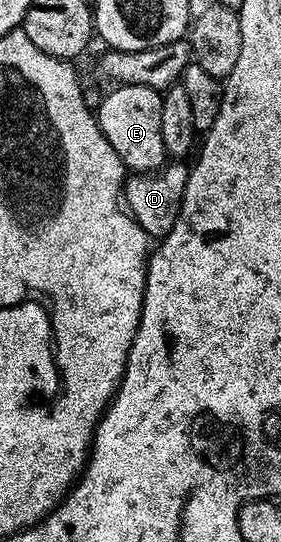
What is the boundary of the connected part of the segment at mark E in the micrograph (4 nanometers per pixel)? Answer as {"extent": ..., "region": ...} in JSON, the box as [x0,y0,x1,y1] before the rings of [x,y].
{"extent":[95,85,167,174],"region":[[[118,85],[110,90],[102,99],[101,106],[95,109],[99,127],[103,135],[107,135],[107,143],[115,147],[115,155],[119,155],[130,174],[157,172],[167,161],[161,133],[161,93],[151,87],[138,85]]]}

